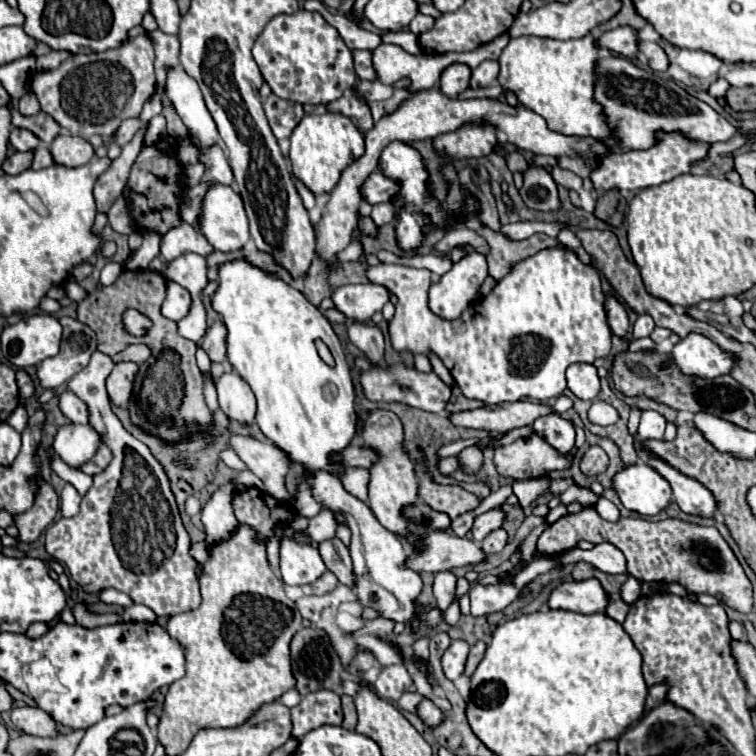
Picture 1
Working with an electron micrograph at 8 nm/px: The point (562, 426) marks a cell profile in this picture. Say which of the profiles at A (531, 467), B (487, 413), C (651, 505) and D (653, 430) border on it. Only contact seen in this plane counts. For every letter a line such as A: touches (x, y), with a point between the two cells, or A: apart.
A: touches (552, 446)
B: touches (542, 416)
C: apart
D: apart

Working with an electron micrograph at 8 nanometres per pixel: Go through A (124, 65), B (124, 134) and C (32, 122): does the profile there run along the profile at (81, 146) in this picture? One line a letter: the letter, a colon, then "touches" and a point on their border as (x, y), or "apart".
A: touches (75, 135)
B: apart
C: touches (55, 137)

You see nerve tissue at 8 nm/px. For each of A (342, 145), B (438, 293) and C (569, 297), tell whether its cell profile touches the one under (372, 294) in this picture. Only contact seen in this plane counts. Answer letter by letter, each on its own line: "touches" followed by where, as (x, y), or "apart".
A: apart
B: apart
C: touches (382, 285)

